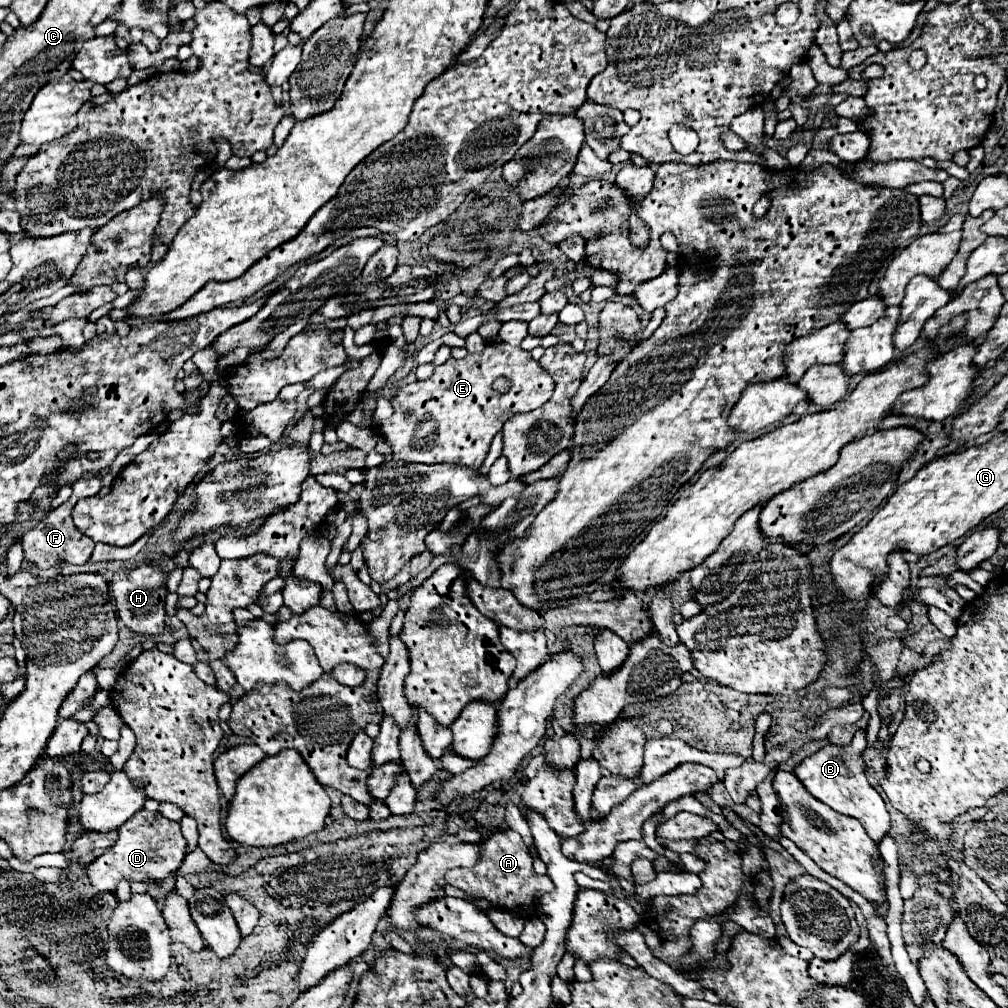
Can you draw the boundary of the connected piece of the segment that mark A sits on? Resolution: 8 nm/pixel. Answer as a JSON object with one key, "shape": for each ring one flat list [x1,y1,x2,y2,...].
{"shape":[[506,828,496,834,492,834,482,846,480,846,480,860,472,868,456,868,452,872,446,872,446,882,450,886,456,886,464,890,468,896,482,896,490,900,494,908,510,910,522,918,528,916,528,912,534,910,538,896,542,892,550,892,554,888,550,876,540,876,532,868,532,856,528,848,524,846,518,832]]}

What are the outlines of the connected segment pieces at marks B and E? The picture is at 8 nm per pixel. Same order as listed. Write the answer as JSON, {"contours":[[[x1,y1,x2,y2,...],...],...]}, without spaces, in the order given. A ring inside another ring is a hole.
{"contours":[[[862,728,862,730,856,732,850,746,832,746,832,744,824,746,816,754,806,758,800,766,796,766,794,774,798,776,798,780,804,784,804,788,814,798,818,798,820,802,824,802,826,806,830,806,832,810,836,810,840,814,856,818,864,826,864,830,870,834,870,838,876,844,880,844,880,840,890,830,890,814,886,810,886,804,884,804,882,796,870,786,870,782,864,774,862,752,866,748,868,748,866,728]],[[504,342,496,344,496,346,486,344,486,348,480,354,468,354,464,360,450,358,446,364,438,366,436,372,428,380,412,382,400,390,396,390,396,394,392,398,394,414,386,420,374,422,374,426,390,442,396,462,422,462,422,464,448,462,448,464,460,464,460,466,468,466,468,468,476,470,482,466,482,462,488,454,490,442,492,442,494,434,502,430,504,422,510,420,510,416,514,416,514,414,540,408,544,402,550,400,552,390,554,390,554,380,536,360,532,360,530,352,524,352,518,346,510,346],[500,376,508,378,512,384,510,392,506,392,506,394,498,394,492,388,492,382],[406,410,414,410,414,418,404,418]]]}

